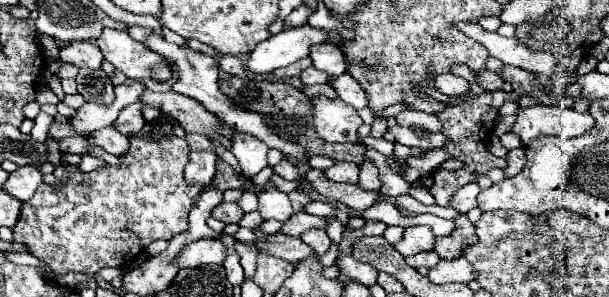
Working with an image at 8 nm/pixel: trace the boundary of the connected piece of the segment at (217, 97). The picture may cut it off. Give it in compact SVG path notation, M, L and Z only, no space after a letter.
M150 31L150 33L148 33L148 37L144 39L144 47L148 47L150 51L162 55L164 59L168 59L172 71L178 73L178 81L172 85L172 91L174 91L174 93L182 93L182 95L186 95L186 97L196 99L198 103L202 103L208 111L212 111L214 115L218 115L226 125L234 127L236 131L250 133L250 135L258 137L260 141L264 141L268 147L276 147L276 149L280 149L282 153L290 155L292 159L298 159L298 161L306 163L306 157L308 157L308 155L304 153L302 147L280 139L278 135L274 135L274 133L270 131L270 127L264 123L262 115L252 113L252 111L242 111L242 109L238 109L228 97L224 97L224 95L220 93L218 83L216 83L216 81L218 81L218 61L216 61L214 57L210 57L210 55L206 55L206 53L200 53L200 51L194 51L194 49L190 49L190 47L186 47L186 45L168 43L168 41L166 41L162 35L158 35L156 31Z

